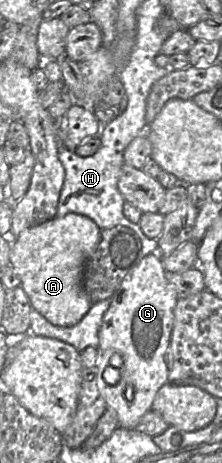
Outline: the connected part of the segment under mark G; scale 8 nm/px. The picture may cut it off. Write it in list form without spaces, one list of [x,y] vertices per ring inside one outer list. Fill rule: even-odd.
[[[159,253],[144,256],[111,298],[99,330],[97,382],[107,409],[116,413],[120,427],[134,430],[140,419],[151,410],[158,390],[169,382],[165,354],[178,300],[176,291],[166,278]],[[114,354],[122,358],[120,379],[117,384],[108,385],[102,375]]]

